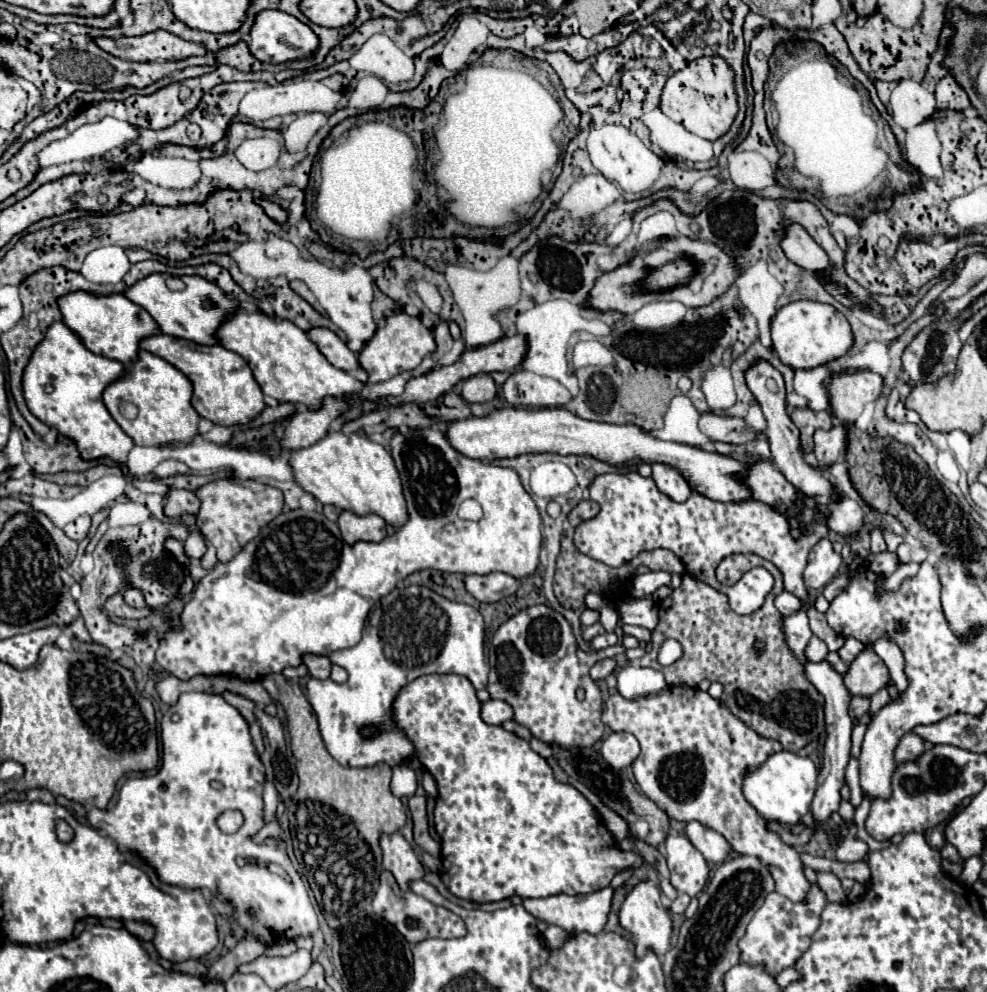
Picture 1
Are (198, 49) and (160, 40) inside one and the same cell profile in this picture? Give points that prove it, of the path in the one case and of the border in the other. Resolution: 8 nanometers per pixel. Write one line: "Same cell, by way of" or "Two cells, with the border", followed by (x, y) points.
Same cell, by way of (179, 43)

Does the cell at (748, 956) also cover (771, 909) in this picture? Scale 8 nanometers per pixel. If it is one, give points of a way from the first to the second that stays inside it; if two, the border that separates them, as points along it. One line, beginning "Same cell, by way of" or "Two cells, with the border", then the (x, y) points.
Same cell, by way of (760, 921)

